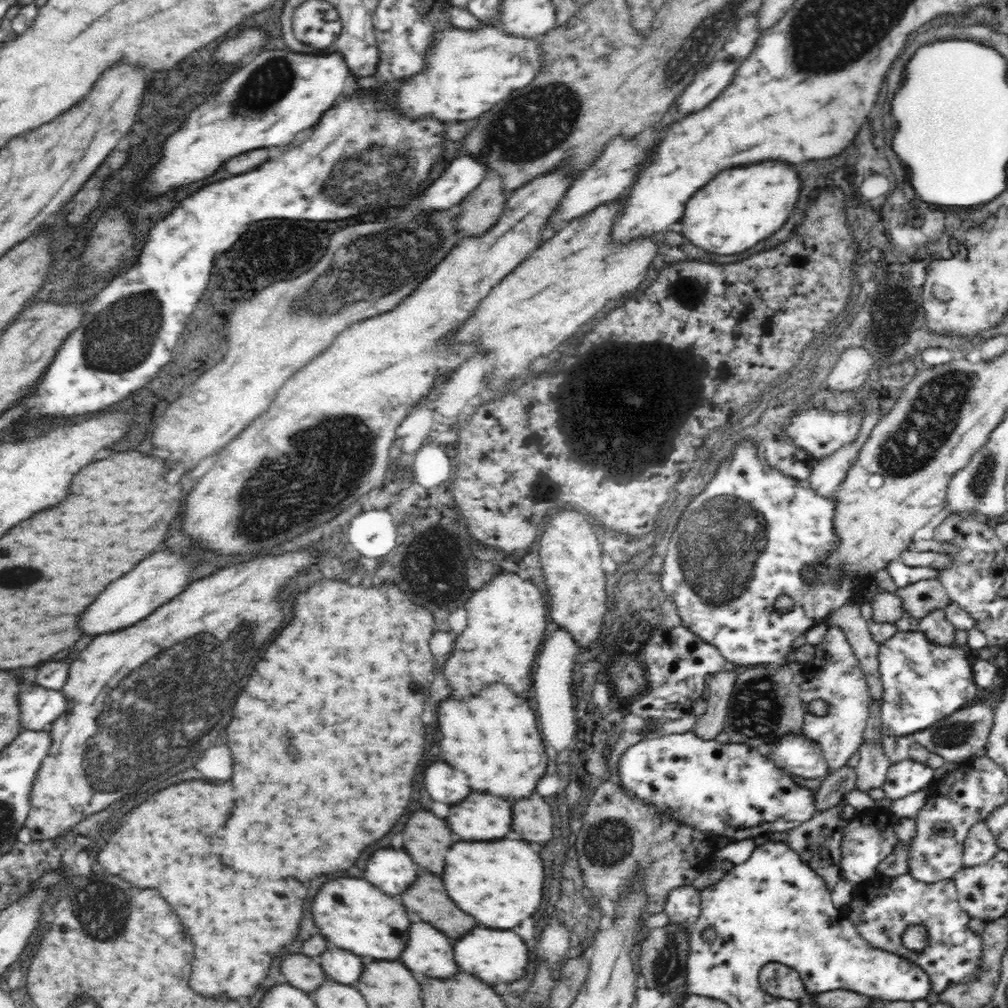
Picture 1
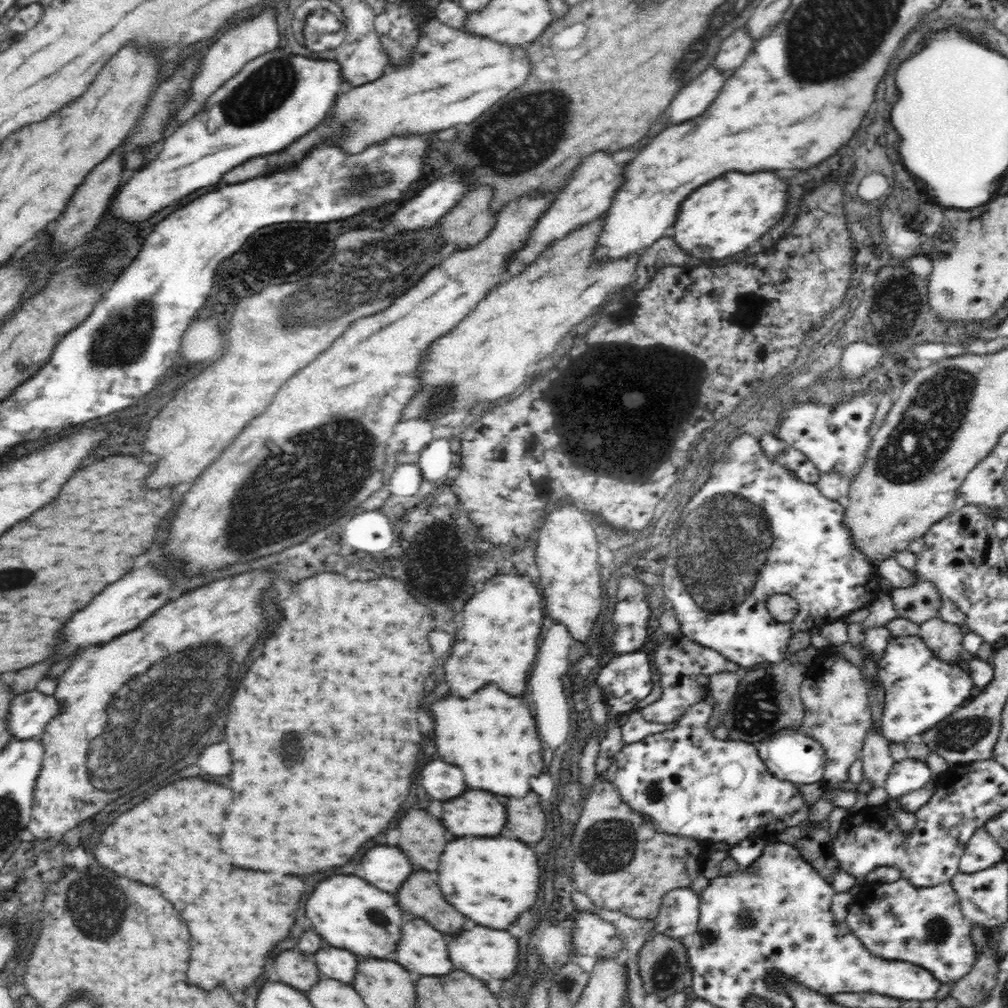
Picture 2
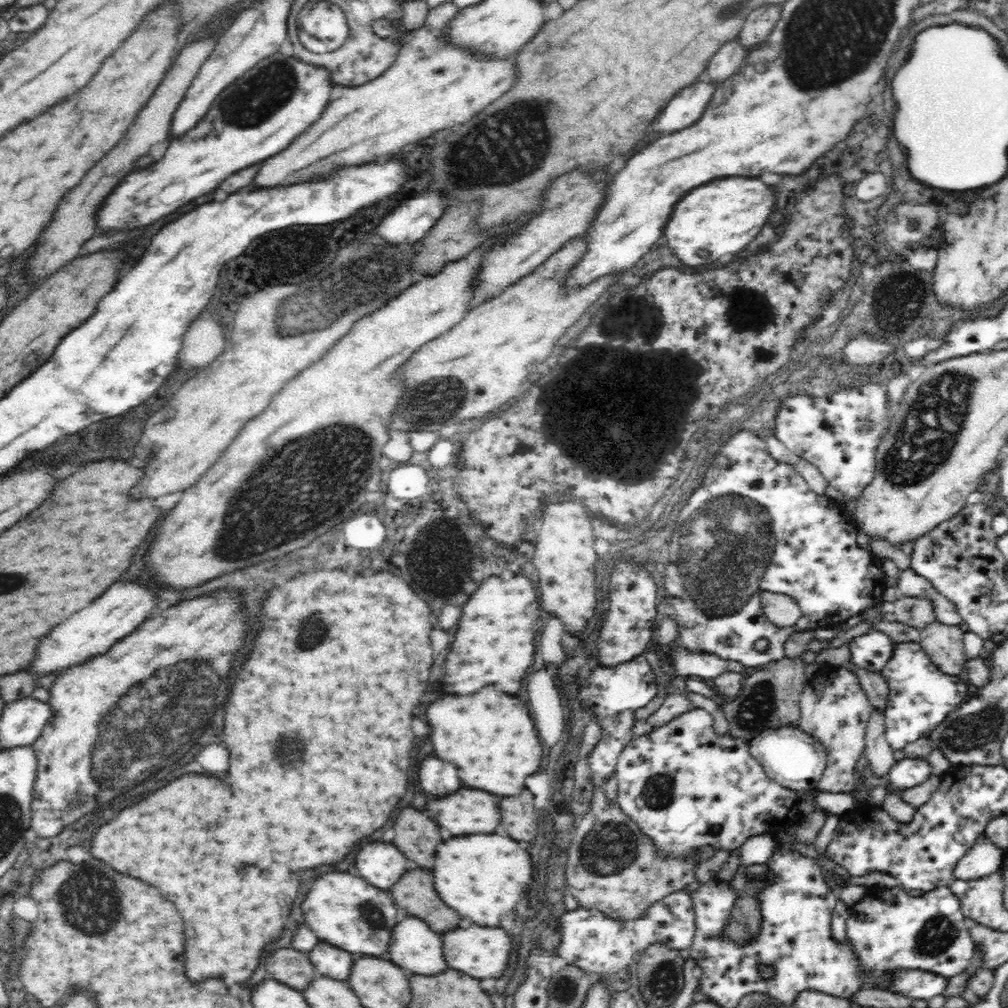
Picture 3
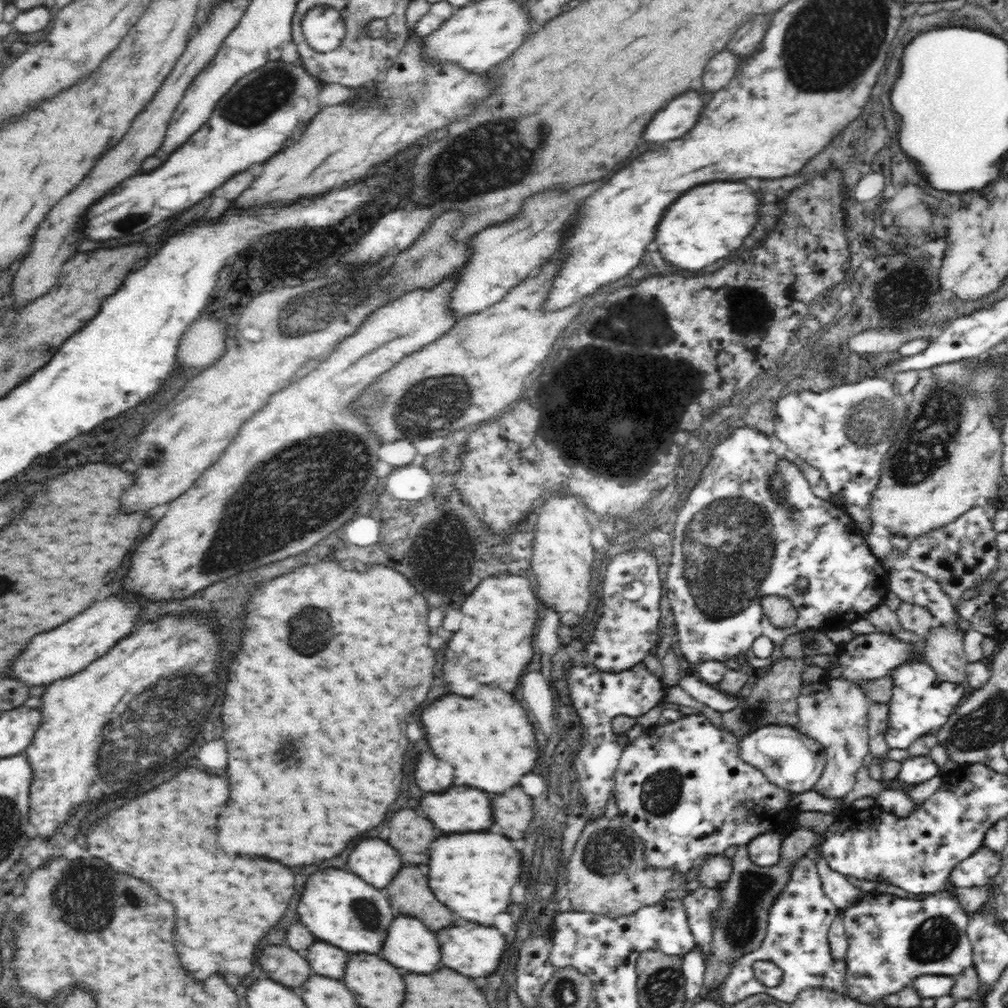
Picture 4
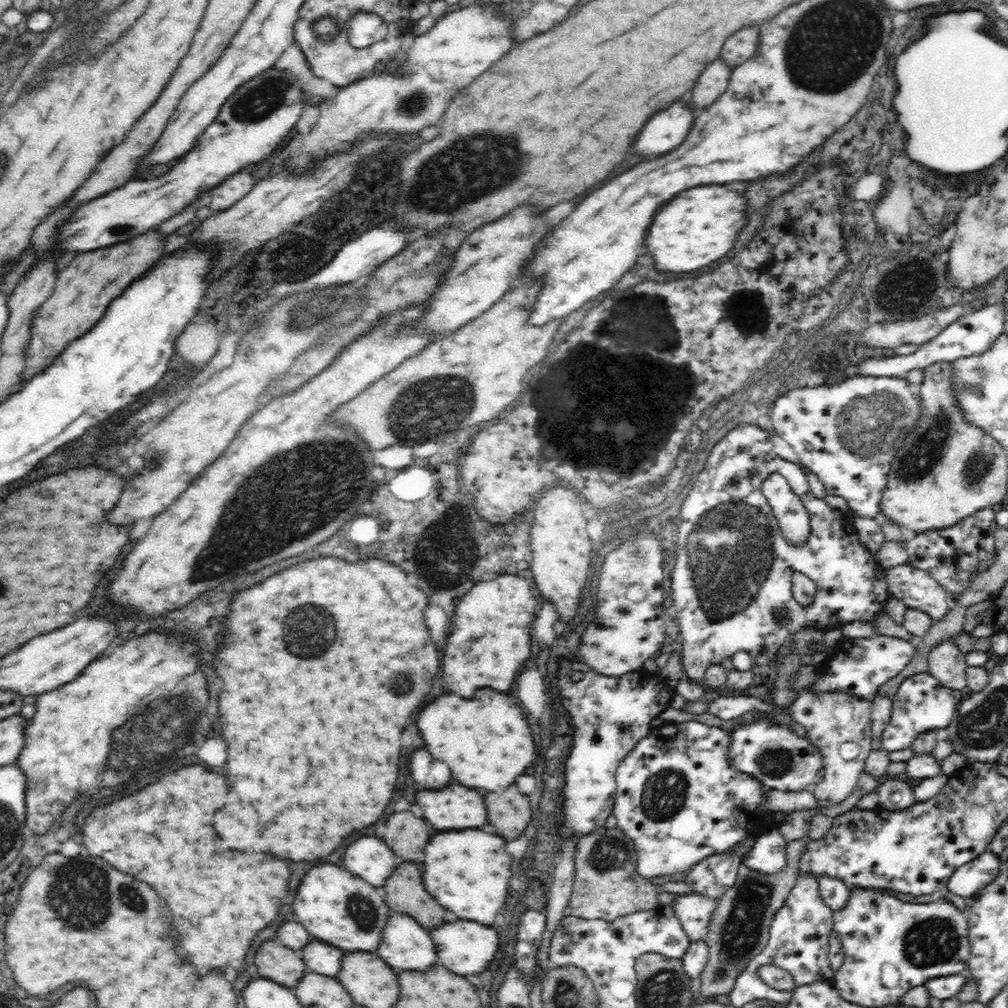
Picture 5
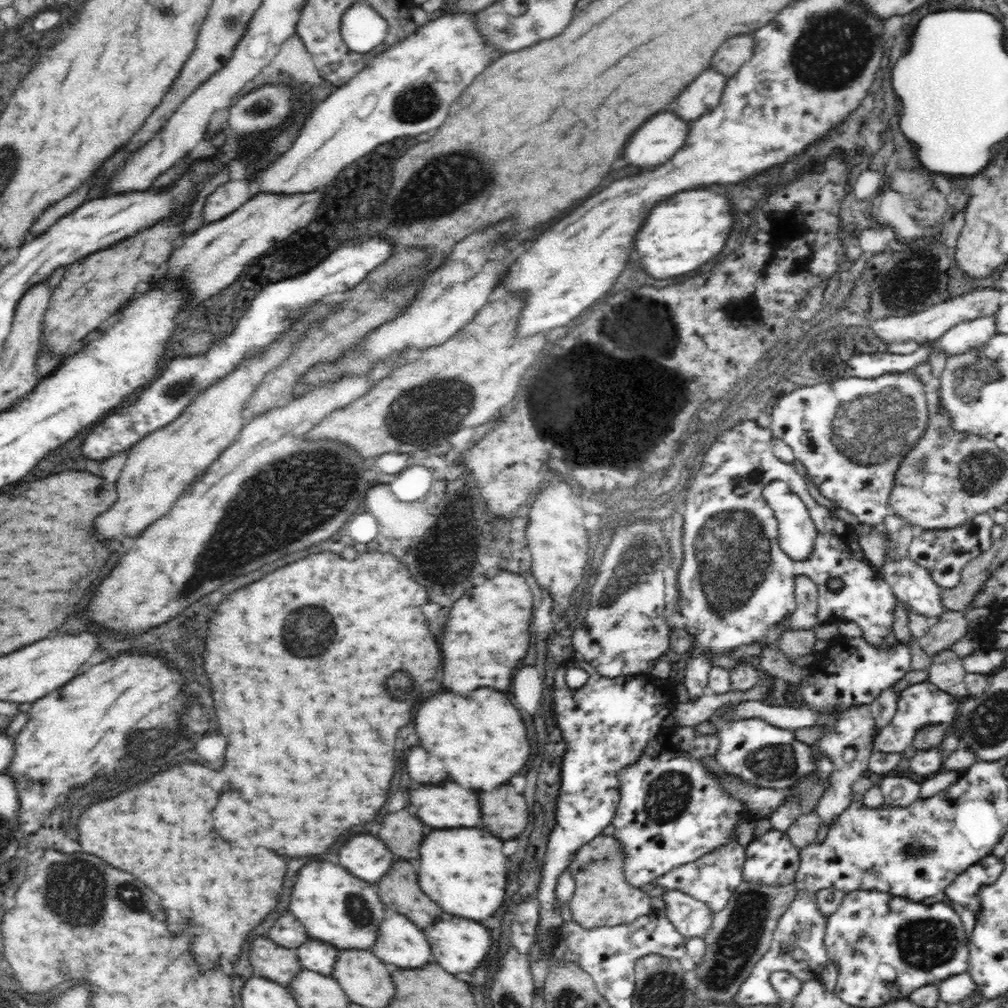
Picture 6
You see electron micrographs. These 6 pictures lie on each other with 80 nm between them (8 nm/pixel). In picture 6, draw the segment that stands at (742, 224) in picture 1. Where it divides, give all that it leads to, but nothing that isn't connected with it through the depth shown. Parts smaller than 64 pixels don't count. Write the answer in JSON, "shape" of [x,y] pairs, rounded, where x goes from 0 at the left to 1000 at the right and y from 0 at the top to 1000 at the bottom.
{"shape":[[[700,188],[675,190],[655,200],[655,204],[643,214],[643,220],[639,220],[635,236],[631,236],[631,252],[639,270],[651,278],[659,278],[698,264],[718,246],[720,234],[726,226],[724,208],[726,204],[722,196]]]}

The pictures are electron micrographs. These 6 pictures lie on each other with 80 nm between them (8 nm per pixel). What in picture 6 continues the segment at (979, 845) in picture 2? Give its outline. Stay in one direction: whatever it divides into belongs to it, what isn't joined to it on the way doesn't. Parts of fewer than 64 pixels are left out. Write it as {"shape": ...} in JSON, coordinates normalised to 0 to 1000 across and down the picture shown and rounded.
{"shape":[[[977,848],[949,868],[948,873],[938,881],[938,890],[968,907],[973,899],[972,885],[975,880],[981,880],[988,875],[996,863],[996,858],[992,850]]]}

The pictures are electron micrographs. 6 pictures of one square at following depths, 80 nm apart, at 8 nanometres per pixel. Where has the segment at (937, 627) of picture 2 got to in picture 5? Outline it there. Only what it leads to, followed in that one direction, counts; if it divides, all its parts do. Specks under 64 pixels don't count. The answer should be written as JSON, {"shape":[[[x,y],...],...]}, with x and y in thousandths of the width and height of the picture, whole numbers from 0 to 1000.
{"shape":[[[946,637],[931,639],[920,652],[922,669],[943,685],[959,688],[959,660],[957,650],[948,643]]]}

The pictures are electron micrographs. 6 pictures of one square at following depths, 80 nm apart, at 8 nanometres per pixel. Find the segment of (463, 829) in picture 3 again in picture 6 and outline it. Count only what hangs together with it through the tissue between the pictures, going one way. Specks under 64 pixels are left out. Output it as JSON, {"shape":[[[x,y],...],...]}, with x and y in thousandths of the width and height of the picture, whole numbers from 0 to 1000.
{"shape":[[[450,776],[407,784],[407,798],[413,802],[413,810],[431,821],[464,821],[478,813],[472,786]]]}

